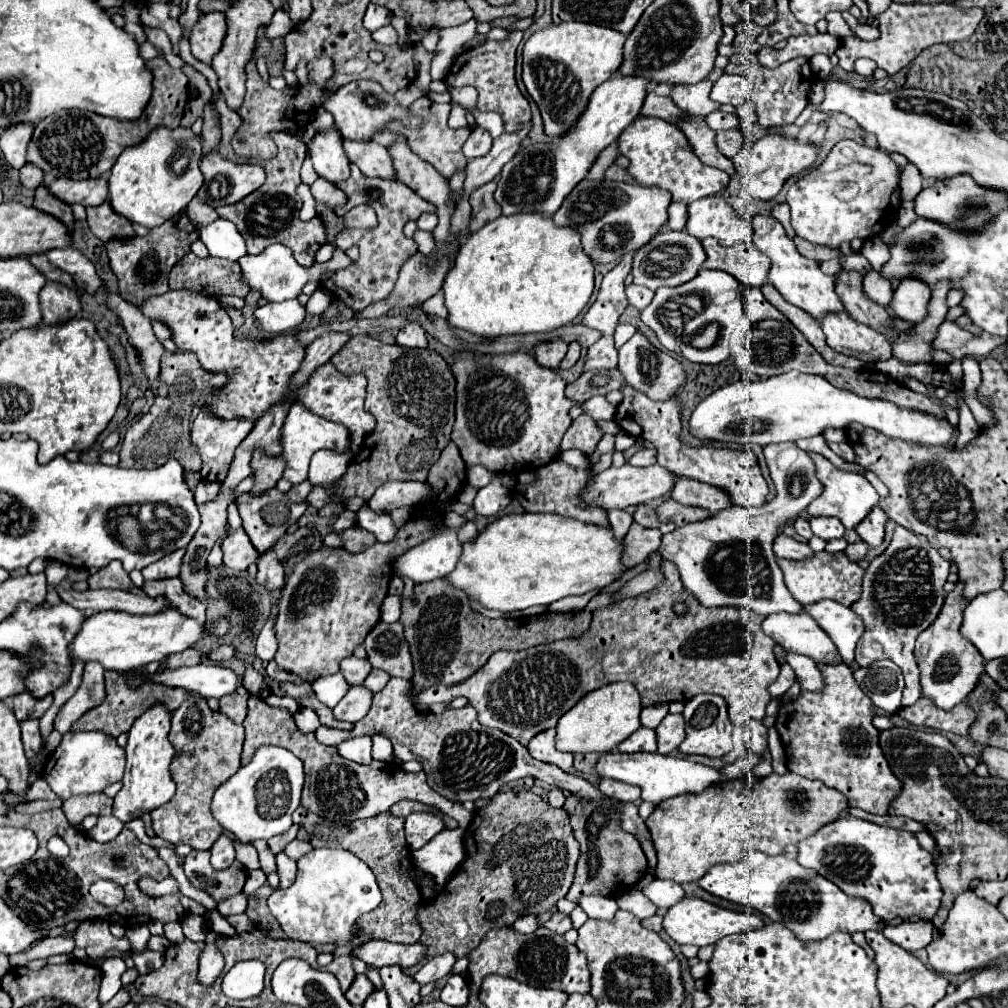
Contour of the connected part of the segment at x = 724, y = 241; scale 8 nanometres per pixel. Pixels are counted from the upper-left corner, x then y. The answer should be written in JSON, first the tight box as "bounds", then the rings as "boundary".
{"bounds":[687,196,737,246],"boundary":[[[707,196],[689,204],[687,232],[695,238],[717,238],[721,246],[733,246],[737,236],[737,214],[721,196]]]}

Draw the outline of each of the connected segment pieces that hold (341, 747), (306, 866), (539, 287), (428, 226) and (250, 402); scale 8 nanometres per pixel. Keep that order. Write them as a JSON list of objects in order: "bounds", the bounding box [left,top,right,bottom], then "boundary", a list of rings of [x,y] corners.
[{"bounds":[337,736,373,764],"boundary":[[[355,736],[355,738],[343,740],[341,744],[337,744],[337,754],[357,764],[369,764],[373,760],[371,758],[371,738]]]},{"bounds":[269,848,381,946],"boundary":[[[315,848],[299,858],[297,866],[295,884],[287,890],[275,890],[269,896],[271,914],[291,940],[335,942],[337,946],[349,944],[355,920],[381,902],[381,892],[371,868],[343,848]]]},{"bounds":[445,214,593,336],"boundary":[[[513,214],[499,216],[473,232],[461,246],[455,266],[445,276],[445,308],[451,326],[469,330],[477,336],[509,336],[551,332],[567,326],[587,306],[593,292],[593,262],[583,252],[581,236],[569,226],[557,226],[545,214]]]},{"bounds":[417,212,437,232],"boundary":[[[433,212],[421,214],[419,220],[417,220],[417,226],[419,226],[421,230],[429,230],[429,232],[431,232],[431,230],[437,226],[437,214],[433,214]]]},{"bounds":[143,290,305,424],"boundary":[[[169,290],[157,298],[145,302],[143,314],[149,320],[163,320],[173,332],[173,342],[179,350],[191,350],[197,354],[201,366],[213,374],[225,374],[227,382],[221,388],[213,388],[205,396],[205,406],[215,418],[247,418],[253,424],[277,402],[285,402],[289,396],[291,376],[301,368],[305,358],[305,348],[295,332],[273,336],[271,340],[233,338],[233,326],[229,314],[211,296],[189,292],[189,290]]]}]

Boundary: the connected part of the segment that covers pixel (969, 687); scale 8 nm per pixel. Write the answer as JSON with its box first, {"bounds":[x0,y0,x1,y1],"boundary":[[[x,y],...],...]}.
{"bounds":[915,582,983,708],"boundary":[[[957,582],[955,590],[945,596],[945,604],[937,620],[919,634],[915,644],[915,658],[921,668],[923,696],[931,698],[941,708],[953,708],[957,702],[965,700],[979,684],[979,678],[983,674],[983,658],[979,650],[961,634],[963,610],[967,608],[967,604],[969,600],[965,600],[963,596],[963,584]]]}

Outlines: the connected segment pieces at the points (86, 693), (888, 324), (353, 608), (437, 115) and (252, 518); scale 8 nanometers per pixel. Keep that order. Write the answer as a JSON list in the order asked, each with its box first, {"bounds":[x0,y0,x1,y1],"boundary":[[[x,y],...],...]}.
[{"bounds":[55,662,105,734],"boundary":[[[87,662],[83,672],[83,684],[75,692],[75,696],[61,708],[55,718],[55,728],[61,734],[67,734],[71,724],[79,720],[85,712],[99,706],[105,700],[105,684],[103,684],[103,666],[99,662]]]},{"bounds":[837,270,893,334],"boundary":[[[841,270],[839,274],[839,282],[837,282],[837,296],[841,298],[841,302],[845,304],[845,310],[847,314],[881,332],[881,334],[887,334],[889,330],[893,330],[893,320],[889,316],[889,312],[881,306],[877,306],[875,302],[867,300],[867,296],[863,294],[863,276],[855,270]]]},{"bounds":[275,520,447,682],"boundary":[[[409,520],[399,528],[395,540],[389,544],[377,542],[359,554],[321,548],[303,558],[287,576],[279,600],[279,616],[275,624],[275,636],[279,642],[279,652],[275,656],[277,666],[299,674],[307,682],[337,674],[339,662],[351,656],[369,630],[379,622],[379,608],[393,576],[391,560],[441,530],[447,528],[443,524],[433,526],[433,522]]]},{"bounds":[409,96,471,178],"boundary":[[[427,96],[415,100],[411,104],[411,110],[413,114],[421,114],[425,118],[425,130],[409,130],[411,132],[411,144],[413,148],[419,148],[419,156],[421,158],[427,158],[429,164],[433,164],[445,178],[451,178],[455,174],[457,168],[465,166],[465,156],[461,152],[465,140],[469,138],[471,134],[471,128],[465,126],[465,128],[457,128],[457,130],[451,130],[447,126],[447,118],[449,118],[449,112],[451,112],[451,104],[437,104],[437,102],[431,102]]]},{"bounds":[237,494,307,554],"boundary":[[[241,494],[237,500],[239,514],[243,518],[243,530],[247,532],[253,546],[263,554],[269,550],[291,524],[295,524],[307,510],[307,502],[287,502],[287,514],[283,520],[271,520],[269,506],[261,508],[261,498],[249,498],[247,494]]]}]

